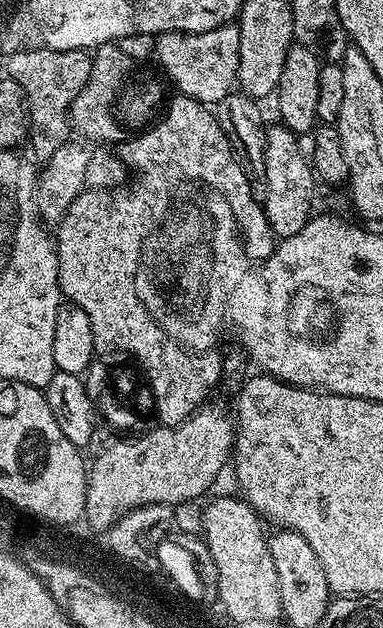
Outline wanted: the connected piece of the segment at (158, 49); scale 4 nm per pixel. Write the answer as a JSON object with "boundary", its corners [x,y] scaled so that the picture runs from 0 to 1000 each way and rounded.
{"boundary":[[[606,35],[580,38],[533,51],[413,53],[405,67],[405,89],[426,115],[470,140],[493,159],[517,159],[543,169],[569,167],[577,156],[603,151],[624,126],[624,81],[629,61],[624,40]]]}

